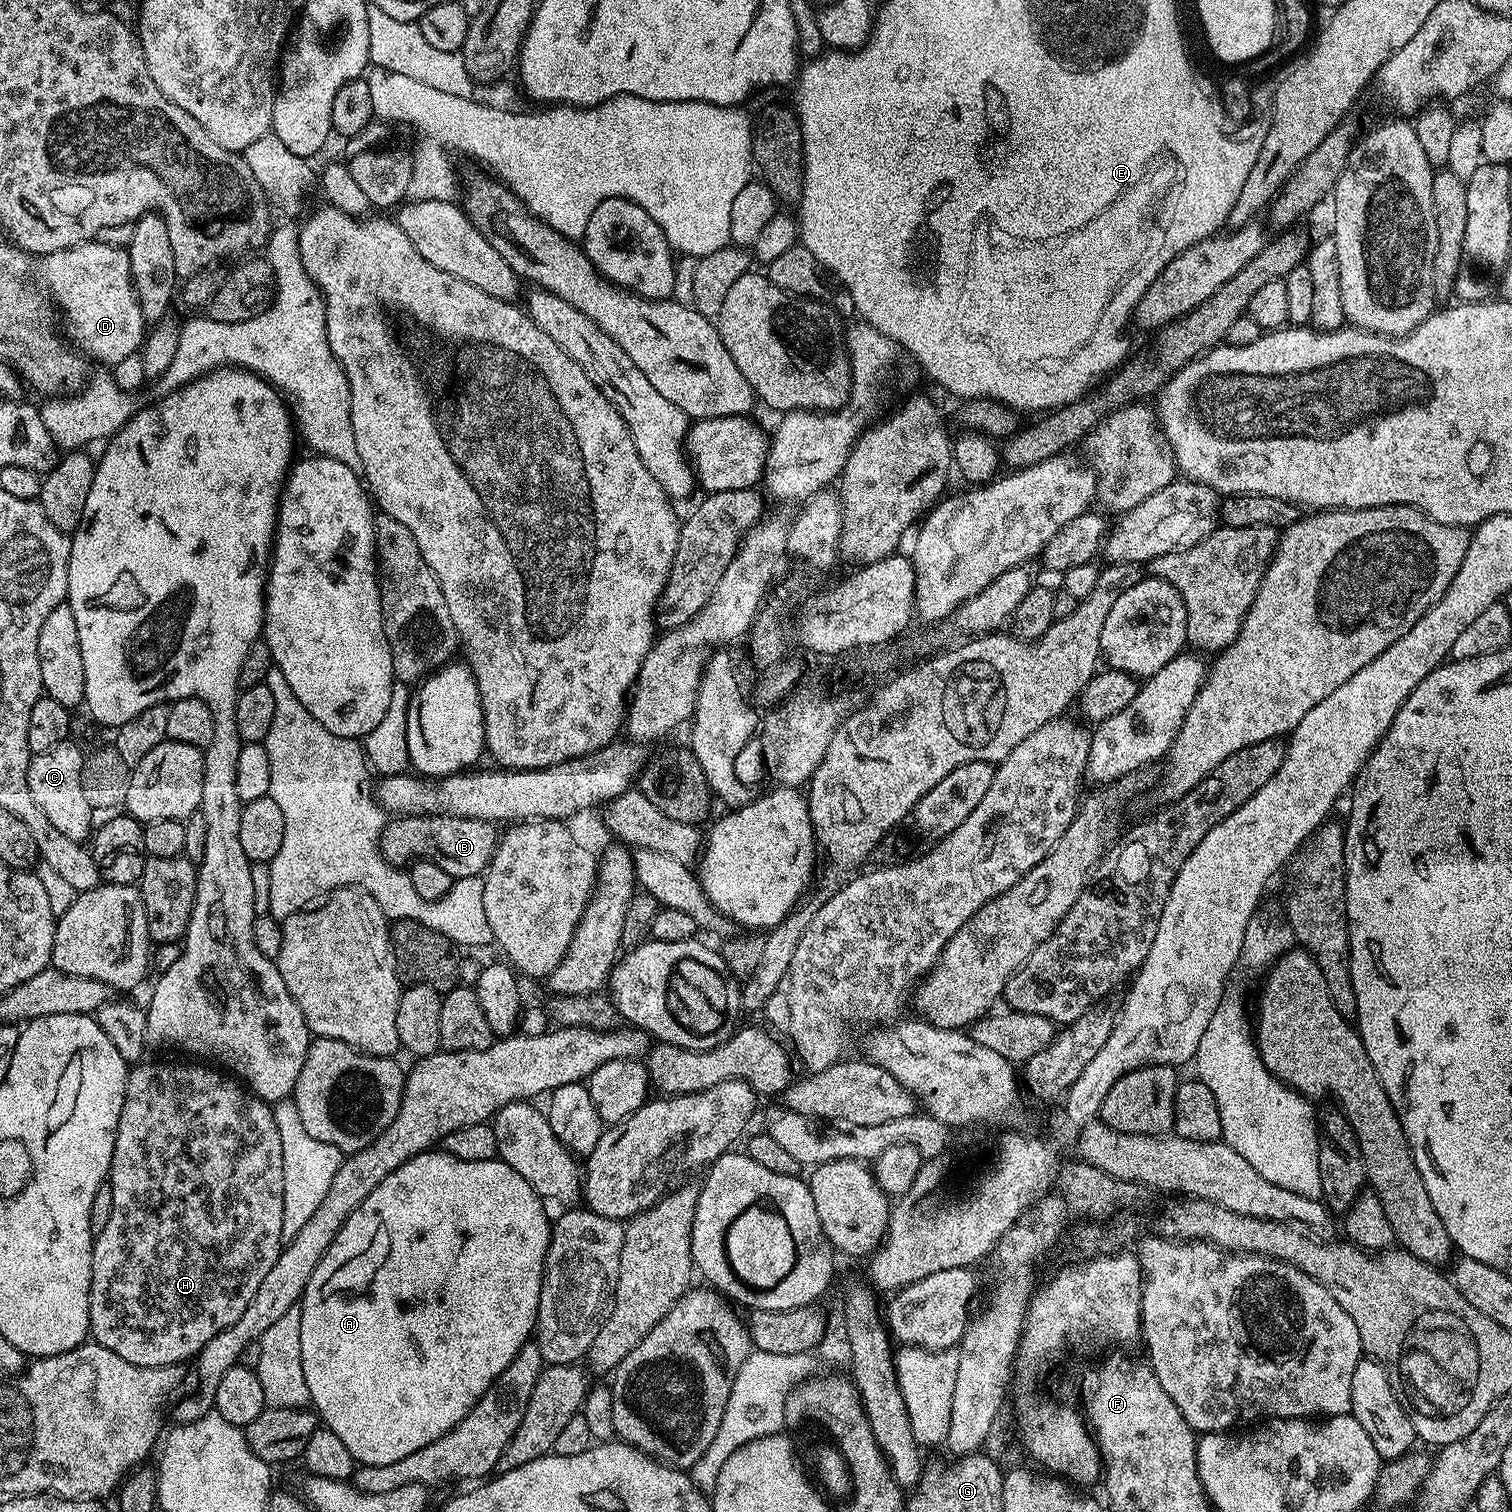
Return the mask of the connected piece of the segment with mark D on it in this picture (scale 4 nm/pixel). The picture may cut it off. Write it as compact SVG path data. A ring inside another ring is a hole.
M97 238L73 248L52 252L39 261L38 276L45 285L52 284L50 296L55 307L62 313L63 335L89 361L97 360L100 364L111 366L122 362L122 358L130 358L130 354L141 351L146 335L146 321L136 297L136 287L132 285L130 258L121 245L104 244Z

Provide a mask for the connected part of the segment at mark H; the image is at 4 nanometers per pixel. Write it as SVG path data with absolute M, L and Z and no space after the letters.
M137 1063L128 1073L126 1098L122 1114L118 1118L112 1167L108 1170L107 1178L114 1194L114 1210L110 1210L110 1219L106 1221L106 1226L102 1226L102 1230L95 1233L92 1241L88 1327L91 1339L106 1346L106 1350L114 1350L118 1358L126 1358L126 1362L134 1362L134 1366L157 1368L171 1364L183 1365L184 1360L188 1359L191 1361L200 1355L200 1351L204 1349L206 1342L210 1342L210 1338L214 1338L214 1334L222 1334L226 1326L242 1318L242 1310L250 1306L250 1298L254 1298L262 1278L266 1278L270 1266L278 1262L278 1254L285 1237L282 1234L282 1138L278 1138L278 1122L274 1122L273 1105L269 1101L261 1100L255 1092L207 1063L148 1063Z

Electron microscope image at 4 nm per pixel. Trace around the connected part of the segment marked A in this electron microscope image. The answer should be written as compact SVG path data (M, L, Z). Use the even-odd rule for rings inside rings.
M429 1150L410 1158L402 1166L398 1166L398 1170L394 1170L389 1176L382 1178L380 1185L360 1203L358 1210L354 1210L354 1214L350 1214L350 1218L346 1218L346 1222L338 1230L334 1242L318 1262L314 1274L310 1274L310 1282L306 1282L306 1290L300 1297L302 1374L306 1374L306 1386L310 1389L311 1407L322 1421L323 1427L334 1430L334 1434L338 1434L338 1438L342 1438L346 1450L350 1450L350 1454L355 1458L357 1465L390 1466L390 1462L399 1462L401 1458L407 1458L410 1454L414 1454L414 1450L422 1450L422 1446L430 1446L430 1442L442 1438L442 1434L446 1434L451 1428L458 1426L458 1422L462 1422L462 1418L466 1418L466 1414L470 1414L470 1410L475 1406L476 1401L482 1398L482 1394L486 1394L486 1390L490 1390L490 1386L498 1378L498 1374L502 1374L502 1370L506 1370L506 1366L510 1366L510 1362L514 1362L518 1350L522 1350L522 1346L529 1343L536 1331L536 1315L538 1314L538 1302L542 1290L544 1263L548 1253L548 1243L552 1240L552 1224L550 1223L550 1216L548 1220L548 1212L544 1207L546 1207L545 1201L533 1190L530 1182L526 1182L526 1178L522 1178L522 1174L518 1174L518 1170L511 1168L505 1160L497 1158L486 1162L466 1162L454 1158L443 1150Z

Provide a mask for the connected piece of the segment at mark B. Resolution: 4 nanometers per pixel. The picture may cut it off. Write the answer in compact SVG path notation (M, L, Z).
M401 816L399 818L392 818L385 823L384 833L380 835L380 853L382 853L391 864L397 866L408 866L418 860L429 860L438 866L442 866L442 870L446 870L446 874L450 874L454 878L461 876L479 876L487 869L488 864L492 861L492 855L496 852L498 841L497 825L491 820L475 820L474 818L466 818L465 816Z

